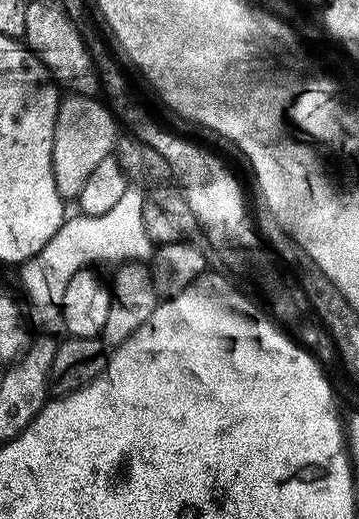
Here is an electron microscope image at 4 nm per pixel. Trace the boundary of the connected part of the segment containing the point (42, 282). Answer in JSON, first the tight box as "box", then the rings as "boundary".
{"box":[21,188,151,310],"boundary":[[[137,188],[124,192],[121,200],[116,200],[113,208],[108,208],[100,216],[88,216],[79,213],[78,218],[67,217],[62,227],[40,248],[34,258],[21,263],[22,286],[26,289],[25,297],[38,310],[46,310],[49,306],[57,307],[64,296],[64,288],[68,288],[68,280],[76,276],[76,272],[94,268],[97,262],[137,262],[151,257],[150,234],[146,231],[146,210],[142,207],[142,194]]]}

